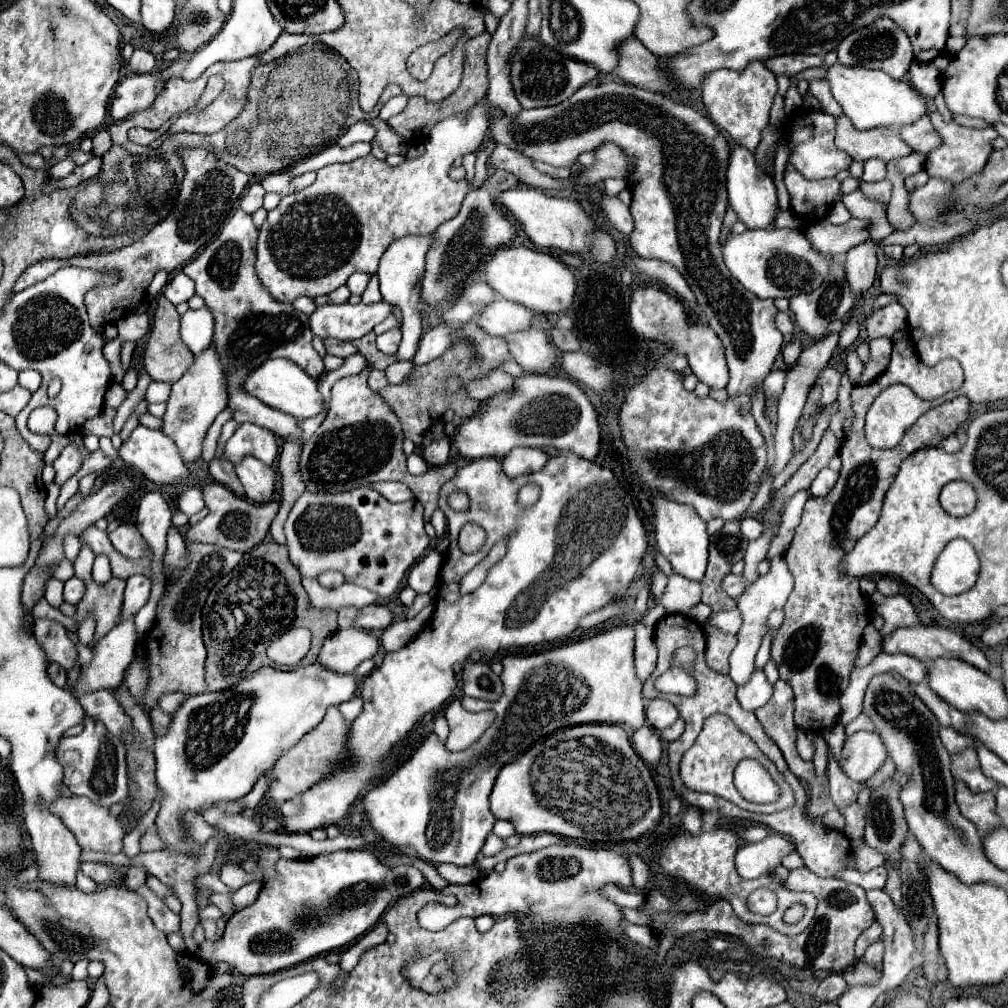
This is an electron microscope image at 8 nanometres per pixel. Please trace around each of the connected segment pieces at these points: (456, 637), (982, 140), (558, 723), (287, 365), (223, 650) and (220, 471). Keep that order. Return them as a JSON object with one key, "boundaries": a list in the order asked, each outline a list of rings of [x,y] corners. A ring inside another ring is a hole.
{"boundaries":[[[[563,452],[561,456],[549,458],[539,472],[519,476],[519,478],[507,478],[505,472],[501,470],[501,462],[495,458],[473,460],[471,464],[457,470],[453,480],[449,480],[441,488],[439,508],[444,512],[447,520],[451,546],[437,584],[437,608],[433,620],[427,630],[415,636],[413,642],[409,642],[397,652],[385,654],[381,668],[379,670],[375,668],[365,678],[361,688],[361,698],[365,702],[363,712],[357,716],[355,722],[351,722],[347,744],[345,744],[349,760],[331,776],[325,776],[325,780],[319,780],[313,788],[309,788],[299,796],[299,814],[281,818],[283,832],[291,832],[291,834],[311,832],[315,828],[325,828],[329,824],[341,822],[343,816],[349,812],[351,804],[355,802],[355,798],[359,796],[359,792],[373,778],[381,760],[391,752],[391,748],[401,738],[405,738],[405,734],[415,726],[415,722],[421,716],[425,716],[427,712],[431,712],[433,708],[441,706],[443,702],[452,698],[453,690],[457,686],[453,669],[455,662],[465,660],[475,650],[481,650],[485,654],[495,654],[497,650],[507,650],[511,646],[531,646],[531,644],[557,642],[569,638],[573,630],[579,628],[579,620],[585,614],[595,612],[607,606],[609,602],[613,602],[615,598],[619,598],[621,594],[625,594],[647,550],[645,528],[637,516],[635,506],[631,504],[629,494],[621,488],[613,472],[603,466],[597,466],[595,462],[583,460],[575,454]],[[529,482],[537,484],[541,488],[541,494],[533,506],[523,508],[517,502],[517,492],[521,486]],[[457,490],[469,496],[469,508],[465,512],[454,511],[447,502],[449,494]],[[467,522],[475,522],[483,526],[487,532],[485,546],[475,554],[461,552],[457,544],[459,530]],[[501,538],[507,538],[507,554],[489,570],[486,581],[473,594],[461,594],[458,581],[471,568],[475,568],[493,548],[493,544],[499,542]],[[449,576],[453,576],[453,581],[448,581]]],[[[931,112],[931,122],[933,126],[937,128],[937,132],[943,136],[943,146],[939,146],[937,150],[933,150],[927,158],[927,164],[925,164],[925,170],[929,176],[933,178],[941,178],[941,180],[947,180],[951,184],[957,184],[965,178],[969,178],[971,174],[979,172],[989,154],[991,154],[991,142],[997,138],[997,132],[993,126],[987,126],[987,128],[965,128],[965,126],[959,126],[957,122],[943,122],[941,114],[939,112]]],[[[617,626],[613,630],[601,632],[593,638],[585,638],[579,642],[571,642],[551,652],[531,654],[531,656],[503,656],[503,696],[495,702],[475,700],[463,696],[463,708],[471,712],[493,710],[495,720],[483,732],[483,736],[471,744],[467,750],[451,752],[445,748],[435,734],[429,734],[425,742],[415,750],[415,754],[401,764],[389,780],[371,788],[363,798],[365,814],[371,822],[371,828],[379,832],[391,846],[395,848],[413,848],[417,856],[429,864],[455,864],[455,866],[469,866],[475,862],[477,854],[483,848],[487,834],[491,832],[495,818],[489,810],[489,794],[493,790],[495,778],[503,764],[511,762],[517,754],[523,754],[531,748],[537,740],[545,738],[547,734],[575,726],[575,724],[589,724],[589,722],[603,722],[603,724],[625,724],[633,730],[645,724],[645,706],[641,698],[643,684],[635,676],[633,666],[633,640],[635,630],[633,626]],[[433,818],[433,832],[427,832],[427,826]]],[[[273,358],[273,360],[263,362],[261,368],[249,374],[245,382],[245,392],[255,396],[264,404],[269,404],[271,408],[287,412],[299,420],[317,416],[325,408],[323,396],[317,390],[317,380],[307,376],[307,372],[303,372],[295,362],[287,358]]],[[[265,540],[213,586],[203,606],[203,642],[207,648],[205,680],[209,692],[227,690],[263,666],[275,666],[265,656],[267,646],[297,626],[309,628],[313,634],[307,654],[307,664],[313,664],[323,640],[337,630],[337,612],[315,608],[301,586],[299,570],[287,556],[287,546]]],[[[225,458],[213,460],[209,472],[211,472],[211,476],[213,476],[217,482],[221,482],[221,484],[227,486],[229,490],[233,490],[237,496],[245,496],[243,486],[239,484],[239,478],[235,476],[235,468],[233,468],[231,462],[227,462]]]]}

